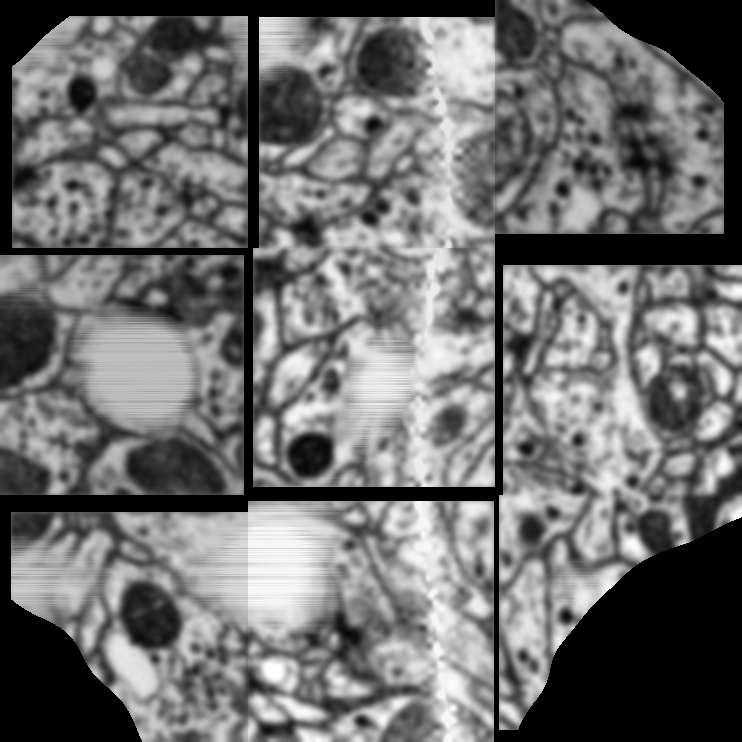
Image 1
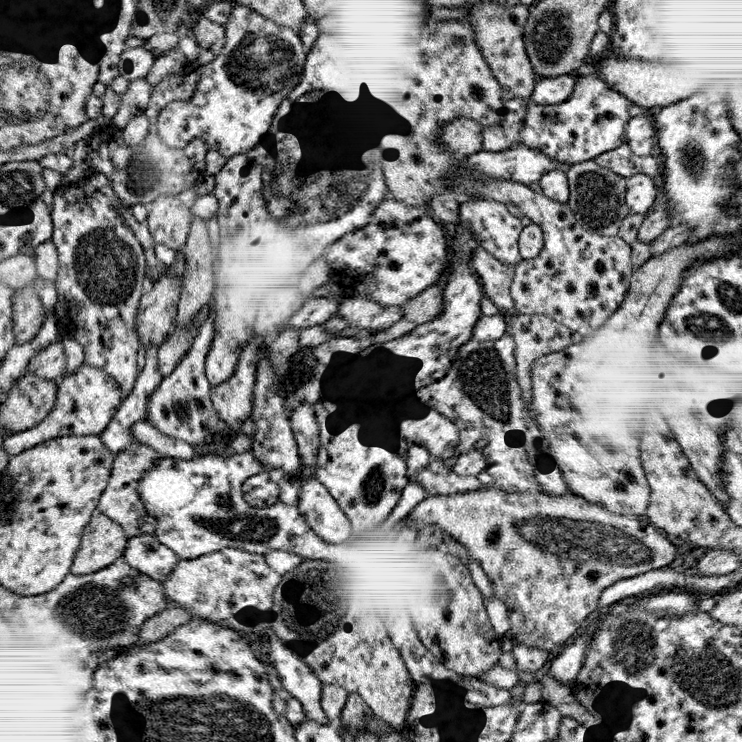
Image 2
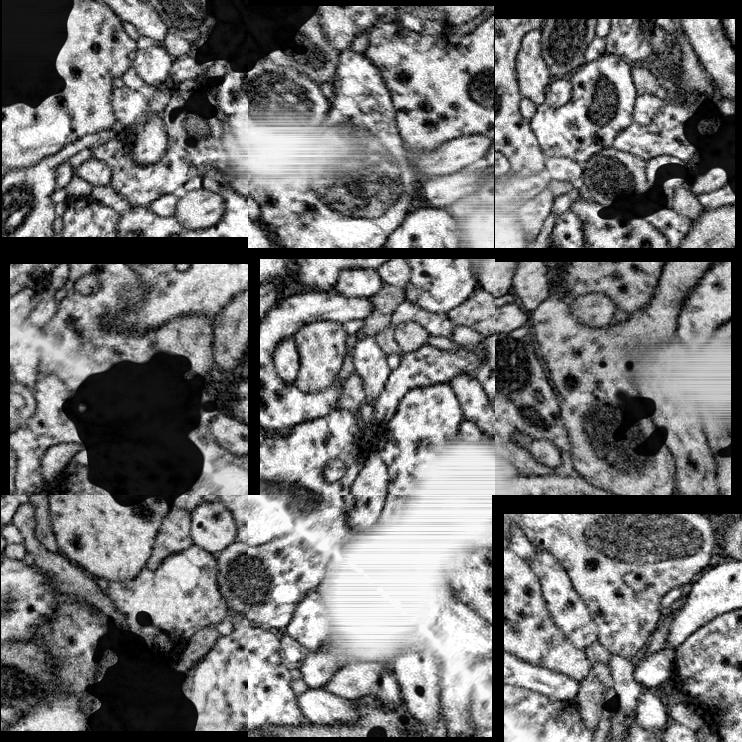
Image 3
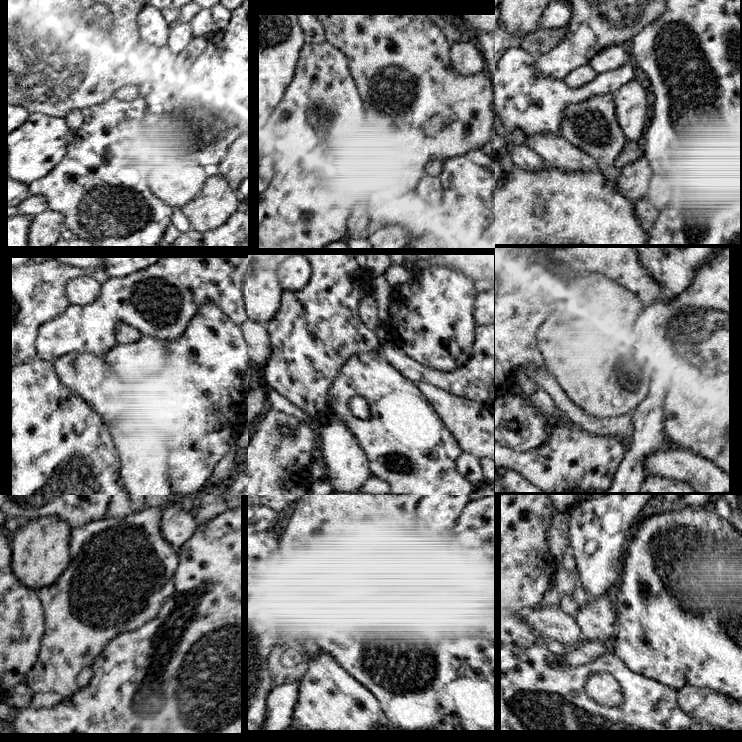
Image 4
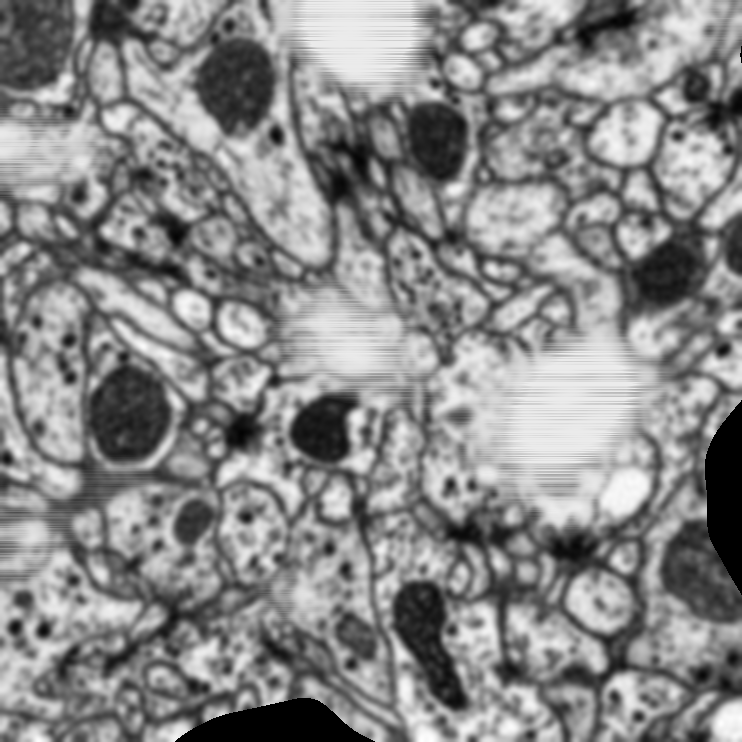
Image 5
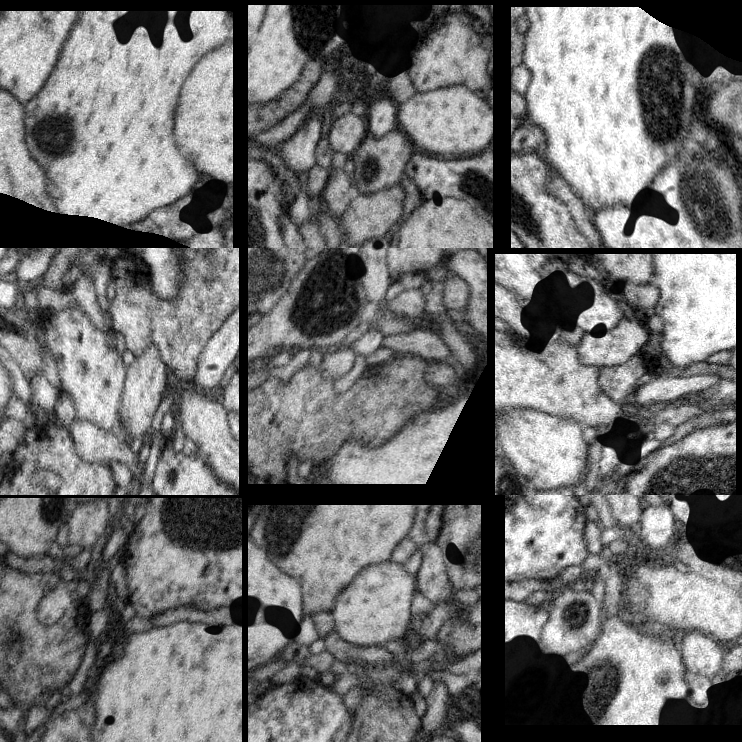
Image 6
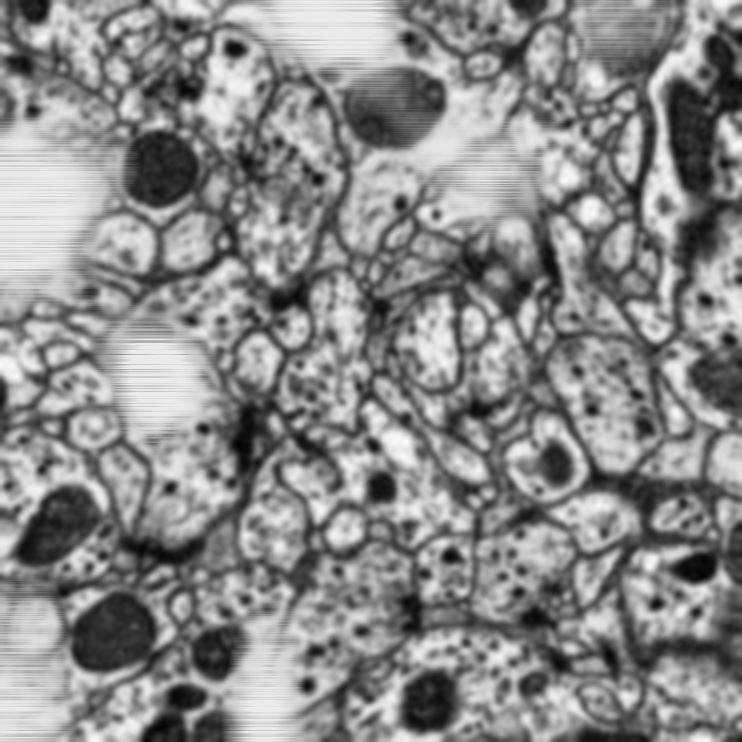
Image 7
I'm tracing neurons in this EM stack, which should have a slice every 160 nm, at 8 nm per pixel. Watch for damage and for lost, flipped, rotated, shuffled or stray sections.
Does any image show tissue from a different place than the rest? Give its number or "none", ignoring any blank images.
6

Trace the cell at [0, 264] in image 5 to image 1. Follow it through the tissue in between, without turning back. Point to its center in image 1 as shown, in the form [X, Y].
[730, 508]

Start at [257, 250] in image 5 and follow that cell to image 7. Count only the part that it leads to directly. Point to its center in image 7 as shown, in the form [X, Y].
[409, 273]

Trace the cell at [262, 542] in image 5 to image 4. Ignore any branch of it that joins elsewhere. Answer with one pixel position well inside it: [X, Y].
[437, 514]

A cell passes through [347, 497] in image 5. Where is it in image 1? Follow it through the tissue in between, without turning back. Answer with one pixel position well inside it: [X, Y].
[290, 375]

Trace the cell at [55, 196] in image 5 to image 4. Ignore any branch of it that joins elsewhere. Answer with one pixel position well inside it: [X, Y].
[557, 153]

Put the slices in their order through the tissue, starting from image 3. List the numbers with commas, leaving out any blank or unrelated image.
3, 2, 1, 4, 7, 5

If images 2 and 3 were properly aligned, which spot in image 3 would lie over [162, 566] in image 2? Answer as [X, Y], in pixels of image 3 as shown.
[229, 551]

